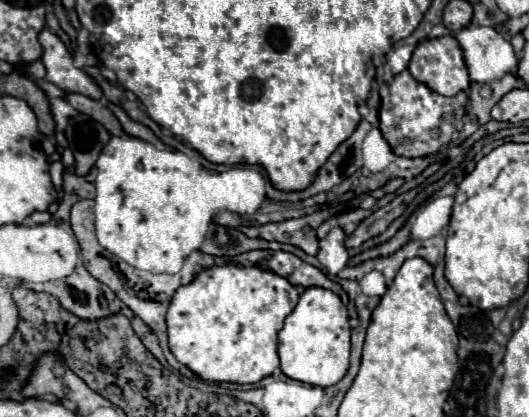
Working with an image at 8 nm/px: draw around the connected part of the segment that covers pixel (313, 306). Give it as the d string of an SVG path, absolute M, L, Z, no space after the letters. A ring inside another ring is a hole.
M306 288L296 308L286 316L284 328L278 332L278 356L282 372L292 380L320 388L340 382L348 370L350 356L350 324L342 300L326 288Z

